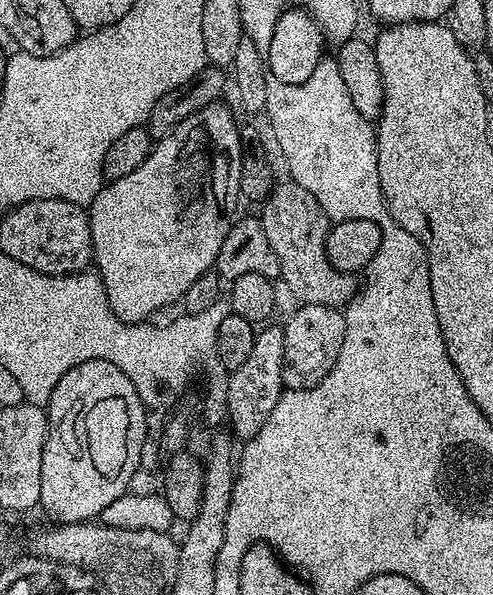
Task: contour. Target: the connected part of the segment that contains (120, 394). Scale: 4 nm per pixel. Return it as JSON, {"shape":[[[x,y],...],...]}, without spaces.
{"shape":[[[83,360],[81,364],[78,364],[66,370],[66,374],[62,374],[62,378],[52,391],[52,397],[48,399],[46,405],[46,411],[48,414],[48,440],[44,444],[44,453],[42,454],[42,482],[40,483],[40,496],[39,501],[43,502],[58,516],[57,519],[69,522],[79,523],[91,518],[96,518],[99,512],[104,512],[112,503],[114,505],[121,499],[126,483],[130,482],[130,474],[134,469],[137,456],[132,452],[136,448],[128,448],[128,440],[124,442],[124,436],[116,436],[116,420],[130,420],[130,408],[140,408],[143,406],[143,402],[138,394],[138,390],[135,389],[134,382],[130,380],[126,373],[108,360]]]}

